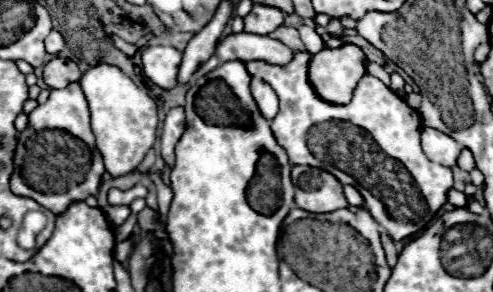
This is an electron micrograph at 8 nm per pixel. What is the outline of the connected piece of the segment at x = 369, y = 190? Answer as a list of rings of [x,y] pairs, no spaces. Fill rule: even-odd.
[[[297,52],[295,58],[285,68],[261,64],[261,62],[247,64],[247,72],[251,76],[259,76],[261,80],[265,80],[279,96],[279,112],[271,120],[271,130],[277,142],[285,148],[291,166],[305,164],[305,166],[325,168],[327,172],[333,172],[333,176],[337,176],[341,184],[355,186],[365,198],[365,206],[371,212],[371,216],[387,230],[387,234],[393,240],[403,240],[411,234],[421,232],[429,224],[433,214],[447,202],[447,190],[453,186],[453,172],[441,164],[431,162],[423,154],[419,144],[419,136],[421,136],[419,112],[413,110],[399,94],[395,94],[391,88],[387,88],[381,80],[377,80],[371,74],[365,74],[359,80],[353,100],[347,106],[327,104],[313,92],[309,84],[309,76],[307,76],[309,58],[311,56],[307,52]],[[351,124],[365,130],[365,134],[369,134],[373,142],[363,142],[363,136],[351,142]]]

